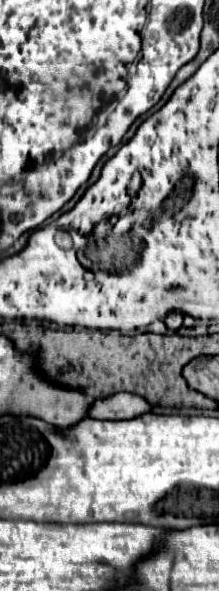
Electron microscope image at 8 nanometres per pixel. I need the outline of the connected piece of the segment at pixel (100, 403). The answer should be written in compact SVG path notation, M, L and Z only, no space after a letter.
M116 393L104 399L96 399L90 405L90 417L92 419L132 419L138 417L152 407L138 395L132 393Z

